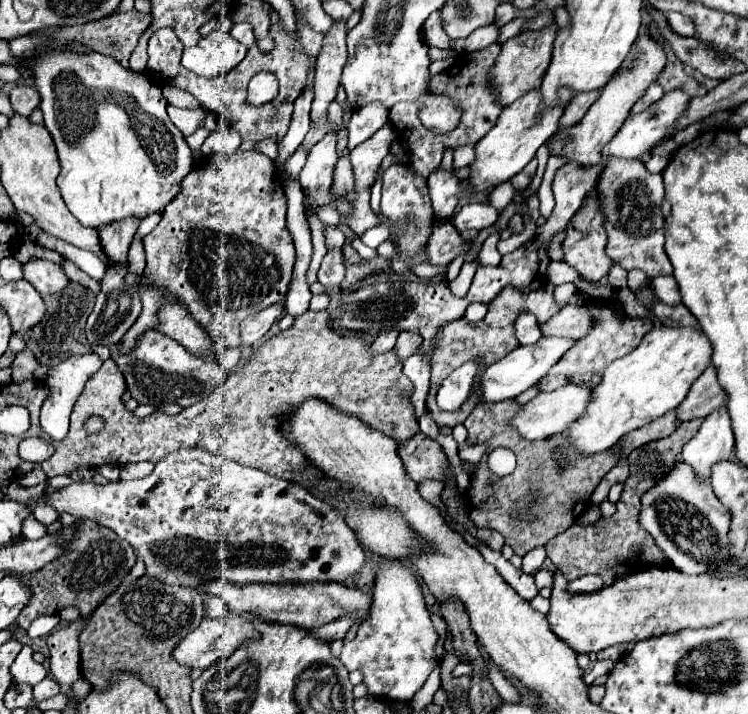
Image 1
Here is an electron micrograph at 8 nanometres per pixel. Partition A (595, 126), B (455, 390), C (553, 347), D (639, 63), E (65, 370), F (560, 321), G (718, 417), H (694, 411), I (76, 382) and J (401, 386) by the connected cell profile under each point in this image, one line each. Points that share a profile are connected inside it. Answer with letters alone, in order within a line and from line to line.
A D
B
C
E I
F
G
H
J

